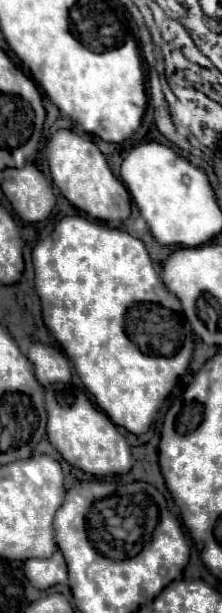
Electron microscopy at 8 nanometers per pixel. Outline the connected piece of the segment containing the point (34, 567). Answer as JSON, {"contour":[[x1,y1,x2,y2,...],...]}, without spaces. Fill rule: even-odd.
{"contour":[[56,550,52,554,52,558,46,558,46,560,38,560,38,558,26,560,24,572,26,572,26,578,30,580,30,584,36,586,38,590,46,590,50,586,64,584,68,580,66,562,64,562,64,556,60,554,60,550]]}

